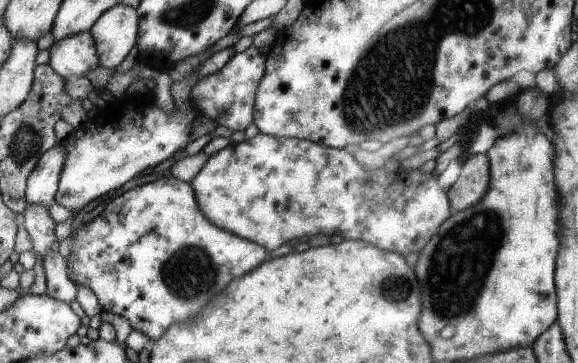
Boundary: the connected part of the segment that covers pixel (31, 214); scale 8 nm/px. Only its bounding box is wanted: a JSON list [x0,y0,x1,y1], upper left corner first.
[22,206,56,258]

